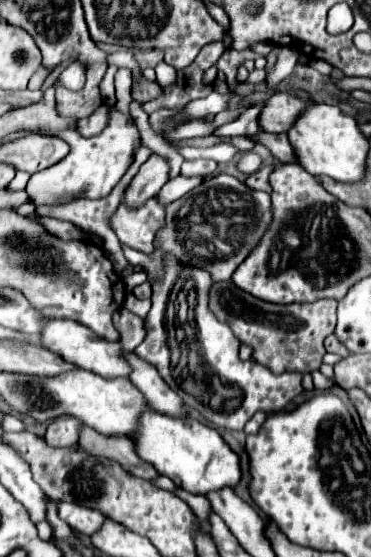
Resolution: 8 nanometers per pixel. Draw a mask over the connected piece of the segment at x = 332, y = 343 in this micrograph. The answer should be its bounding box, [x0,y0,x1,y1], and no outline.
[326,335,350,357]

